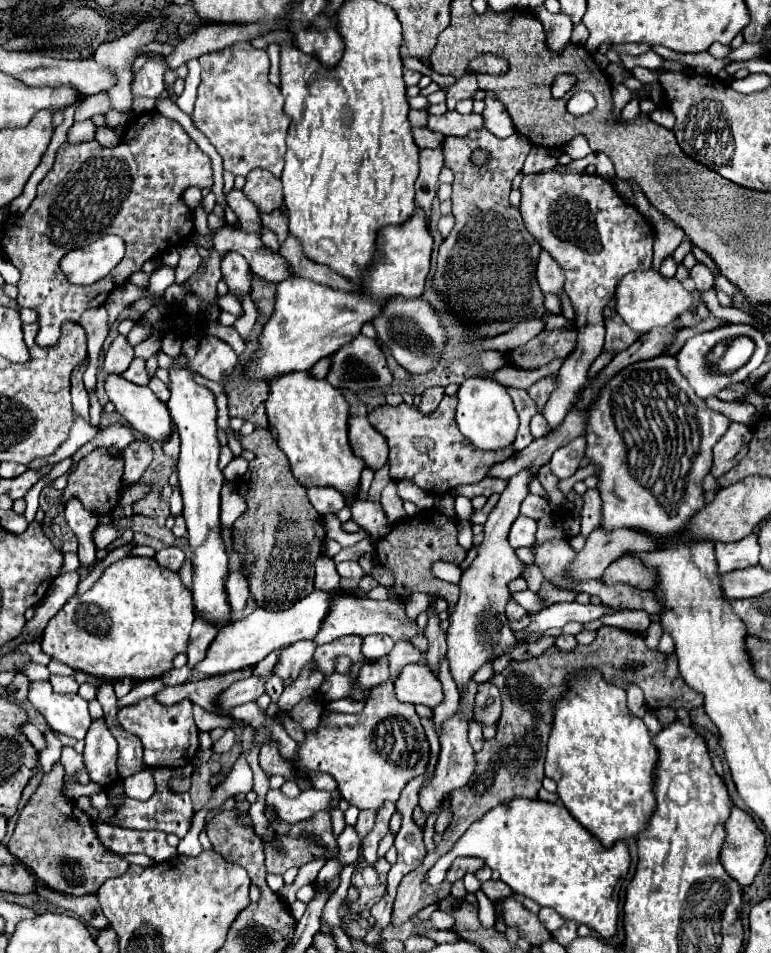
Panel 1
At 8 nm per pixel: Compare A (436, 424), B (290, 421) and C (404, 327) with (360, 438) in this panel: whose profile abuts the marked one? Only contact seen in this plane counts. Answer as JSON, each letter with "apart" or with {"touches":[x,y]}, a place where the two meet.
{"A":{"touches":[378,431]},"B":{"touches":[350,445]},"C":"apart"}

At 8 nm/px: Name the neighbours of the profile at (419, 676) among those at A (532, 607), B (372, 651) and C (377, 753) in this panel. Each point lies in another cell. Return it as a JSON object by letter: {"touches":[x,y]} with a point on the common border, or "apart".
{"A":"apart","B":"apart","C":{"touches":[396,696]}}

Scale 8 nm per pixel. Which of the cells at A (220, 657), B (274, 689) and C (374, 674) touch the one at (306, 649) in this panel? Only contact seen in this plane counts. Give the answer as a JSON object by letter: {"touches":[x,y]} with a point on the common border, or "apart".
{"A":{"touches":[297,641]},"B":{"touches":[280,677]},"C":"apart"}

